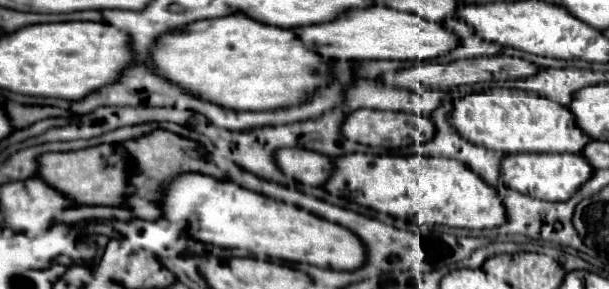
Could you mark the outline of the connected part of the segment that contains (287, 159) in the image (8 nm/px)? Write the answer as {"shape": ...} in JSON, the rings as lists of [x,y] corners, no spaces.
{"shape":[[[281,148],[277,150],[277,166],[301,184],[321,186],[333,172],[333,158],[303,148]]]}

